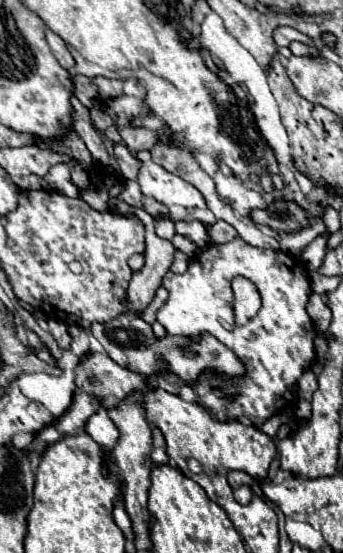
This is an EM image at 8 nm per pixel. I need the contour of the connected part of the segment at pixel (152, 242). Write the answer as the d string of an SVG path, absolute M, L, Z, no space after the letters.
M109 198L109 204L117 212L129 210L129 212L137 214L137 218L145 226L145 246L147 246L145 248L145 266L141 272L133 274L129 288L127 288L127 298L123 300L123 306L127 306L129 314L141 314L149 306L149 302L153 300L157 288L161 286L163 276L169 272L175 248L169 240L163 240L155 234L155 222L149 212L131 208L117 198Z

